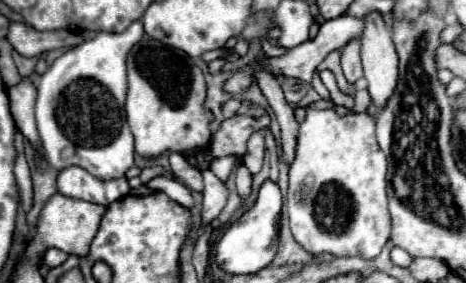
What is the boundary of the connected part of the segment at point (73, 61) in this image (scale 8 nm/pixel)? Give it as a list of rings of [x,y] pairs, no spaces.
[[[134,21],[122,33],[96,33],[94,39],[84,41],[62,53],[38,81],[36,97],[36,123],[44,159],[56,171],[70,165],[86,169],[100,181],[120,179],[134,165],[134,137],[126,125],[124,99],[126,99],[126,55],[142,39],[142,21]]]

